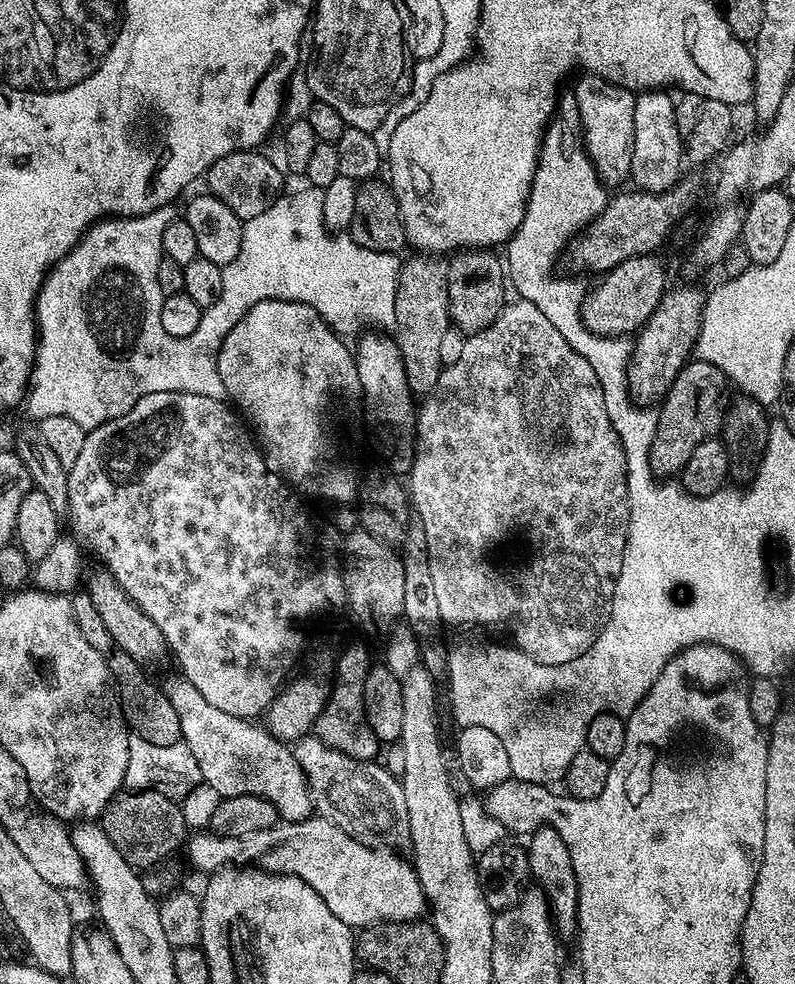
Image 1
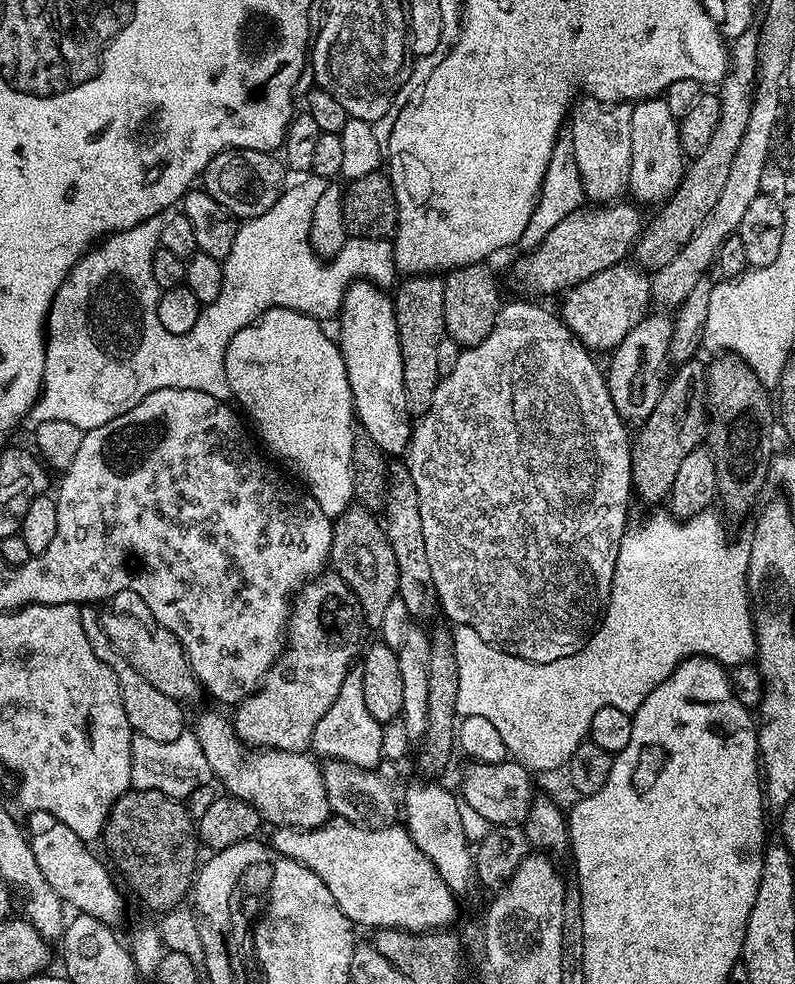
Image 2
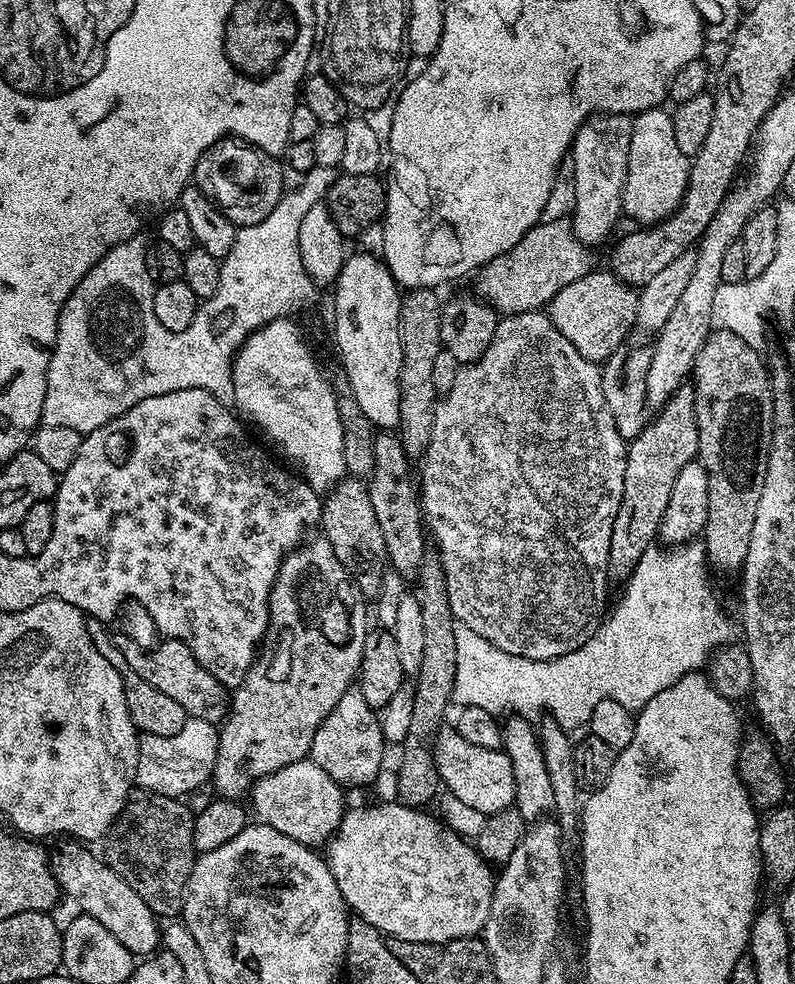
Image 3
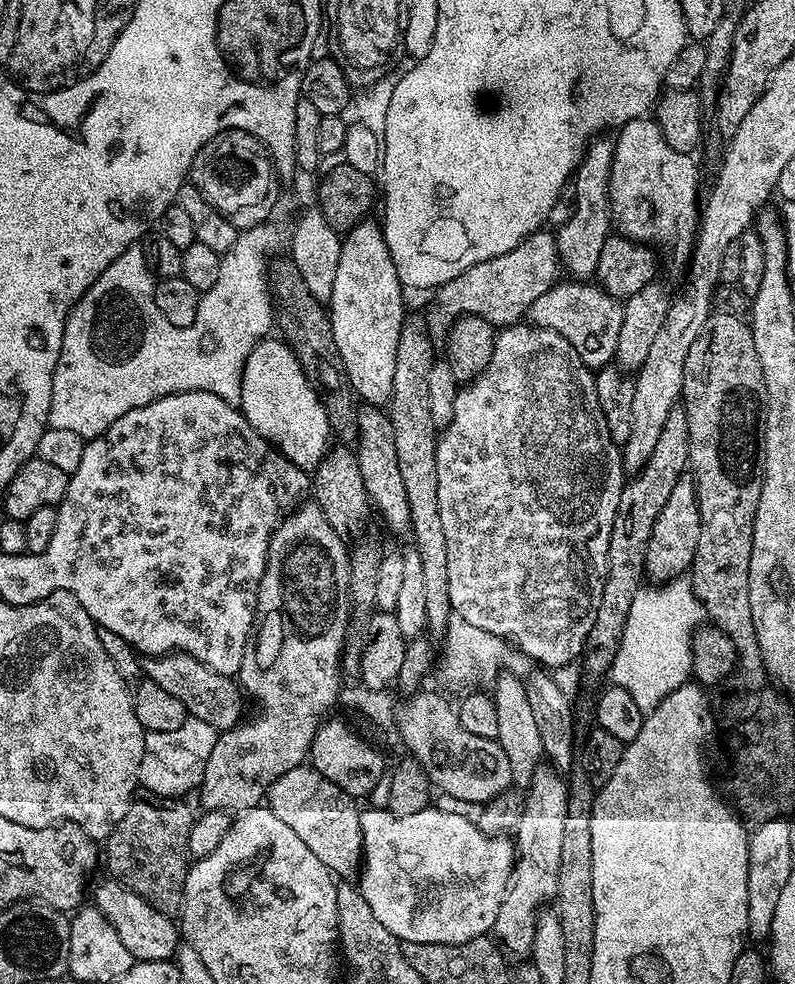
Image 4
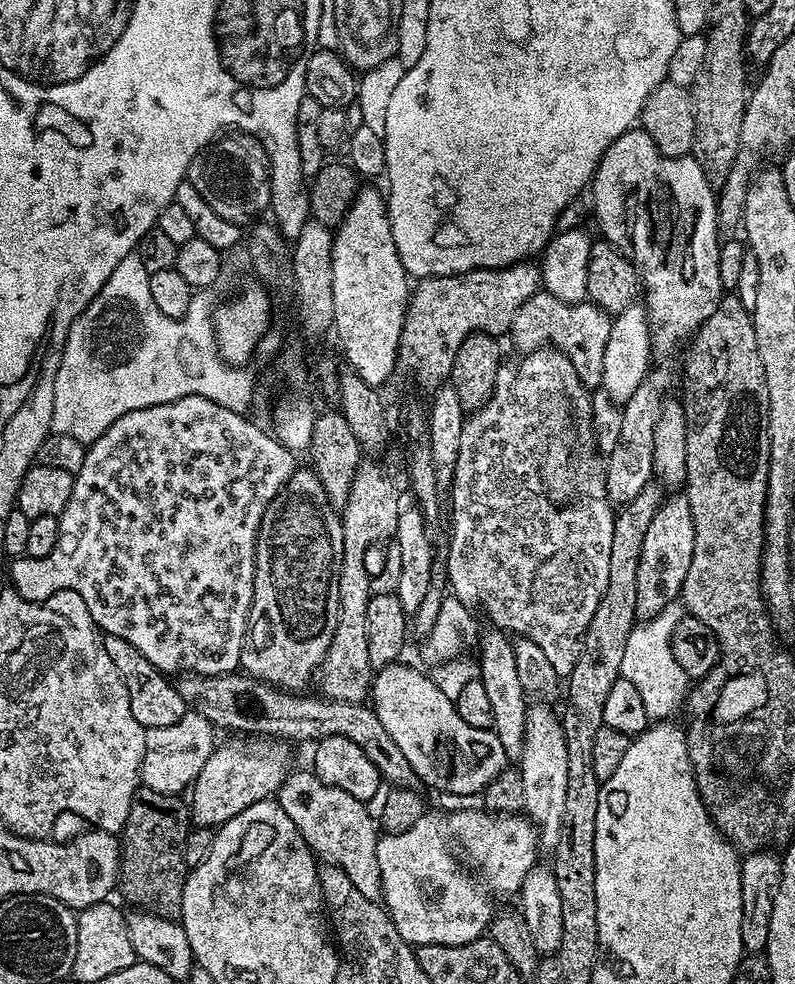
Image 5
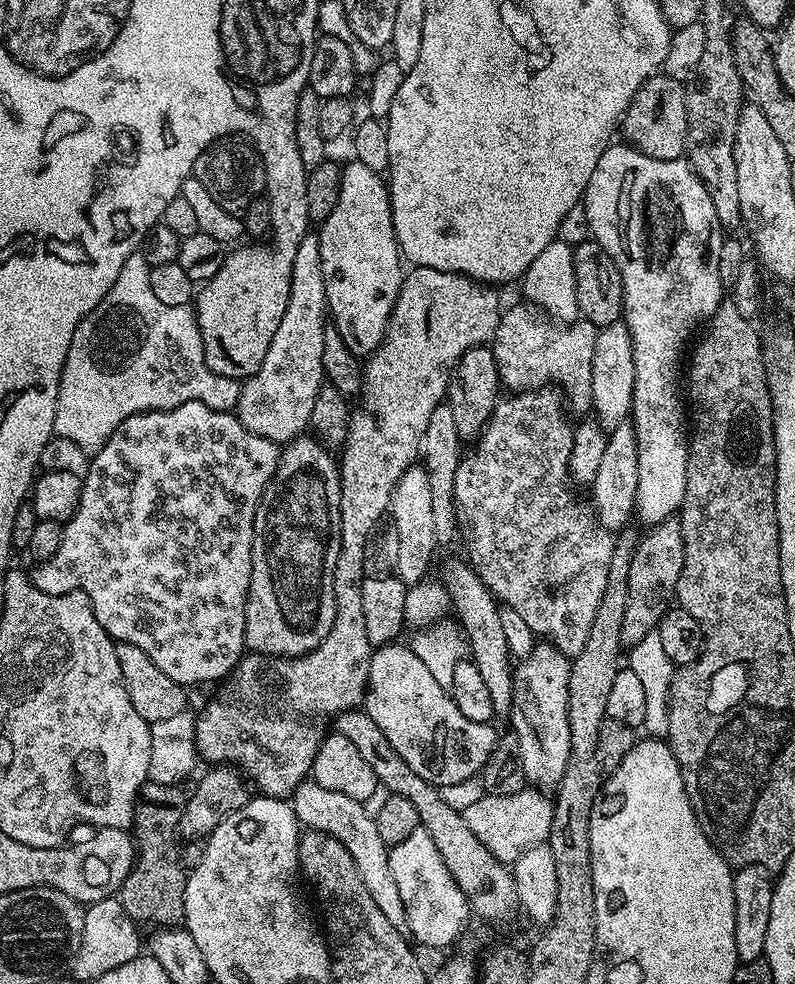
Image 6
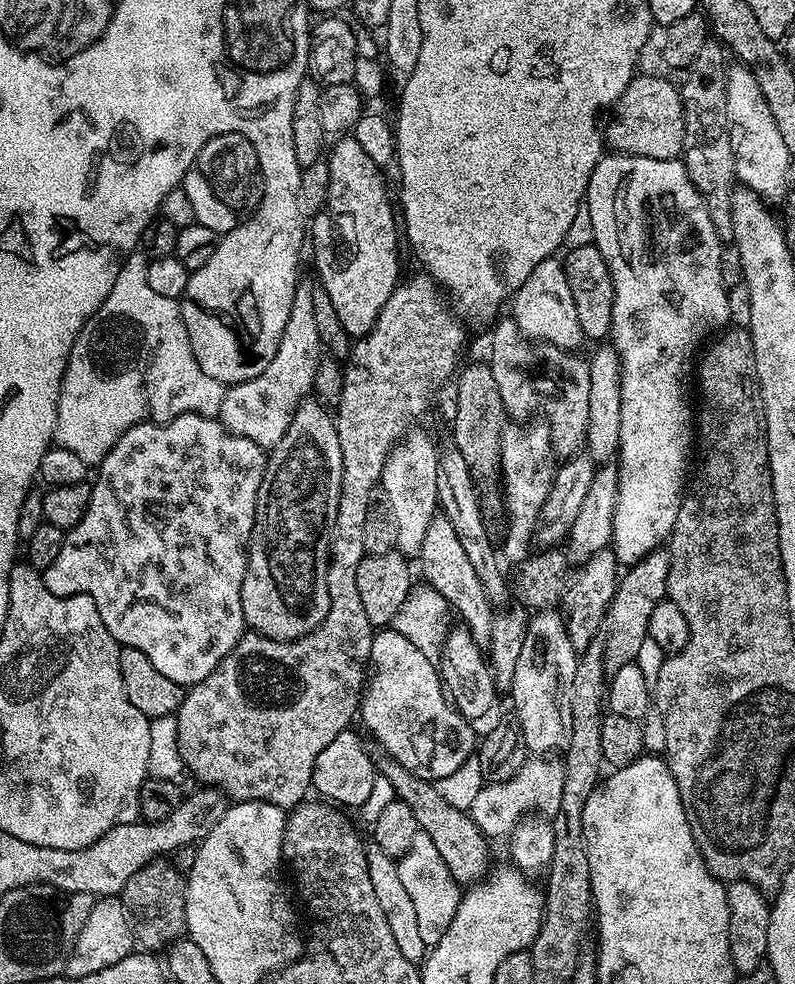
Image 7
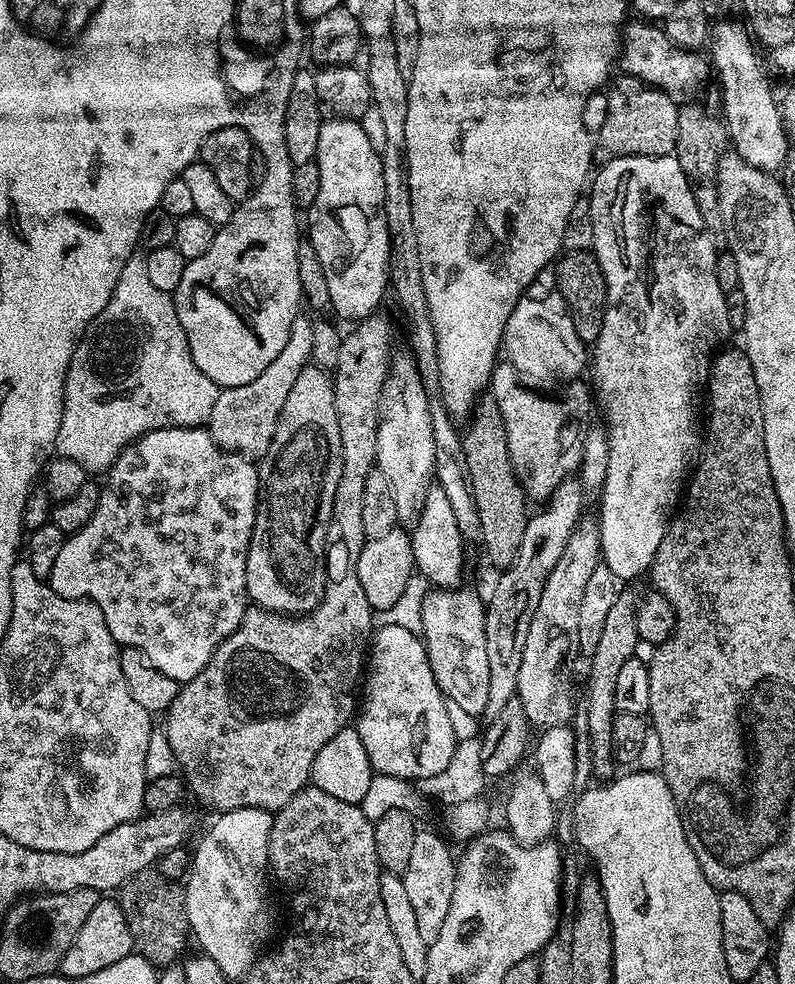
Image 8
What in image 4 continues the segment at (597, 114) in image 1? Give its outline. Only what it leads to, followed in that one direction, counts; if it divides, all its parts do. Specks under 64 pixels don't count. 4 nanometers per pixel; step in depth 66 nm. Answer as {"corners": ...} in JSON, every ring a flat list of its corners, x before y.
{"corners":[[596,138,588,145,588,149,584,151,584,156,580,160,580,165,574,173,574,188,576,184,576,209,570,212,570,215,559,225,560,229,555,229,556,249,560,255,560,262,565,273,568,272,569,277,575,278,577,281,584,282,589,278,595,277,596,267,598,266,598,253,602,251,602,242,606,242,606,238,613,231,612,210,608,199,608,179,610,178,610,170,614,162,615,143,608,138]]}

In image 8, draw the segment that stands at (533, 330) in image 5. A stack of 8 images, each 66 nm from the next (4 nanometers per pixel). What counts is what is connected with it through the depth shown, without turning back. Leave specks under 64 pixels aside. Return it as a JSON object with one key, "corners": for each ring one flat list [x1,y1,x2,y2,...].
{"corners":[[507,362,497,363,492,371,490,381,490,395,494,402,498,402,498,410,502,410,502,422,506,426,506,446,510,450,510,462,516,471,516,479,520,481,520,487,524,489,524,495,529,501,540,500,547,502,554,494,558,486,569,478,575,477,580,470,582,462,582,450,586,442,586,434,590,427,588,415,594,412,594,396,587,383,572,382,561,396,543,396,535,392,527,383,518,379,516,367]]}

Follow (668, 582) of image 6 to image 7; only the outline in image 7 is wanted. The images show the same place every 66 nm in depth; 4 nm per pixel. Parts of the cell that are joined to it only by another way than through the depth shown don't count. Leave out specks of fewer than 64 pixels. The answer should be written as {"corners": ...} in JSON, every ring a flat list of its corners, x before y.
{"corners":[[657,550,646,554,637,564,631,565,628,572,619,577,616,593,608,608,606,627,602,632,604,642,604,670,611,674,622,670,622,666,633,663,636,655,642,650,648,639,650,614,654,614,654,606,668,594,668,575,670,574,670,558,667,551]]}

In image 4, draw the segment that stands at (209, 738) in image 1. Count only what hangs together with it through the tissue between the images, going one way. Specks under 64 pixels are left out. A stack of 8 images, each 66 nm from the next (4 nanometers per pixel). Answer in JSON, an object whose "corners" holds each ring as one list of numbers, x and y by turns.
{"corners":[[301,766,282,774,268,787,266,807,278,814,281,822,286,822,302,842,333,874,340,878,352,878,357,875,362,864,364,843,360,825,361,809,356,808,357,801,348,796,334,782,322,778,310,766]]}

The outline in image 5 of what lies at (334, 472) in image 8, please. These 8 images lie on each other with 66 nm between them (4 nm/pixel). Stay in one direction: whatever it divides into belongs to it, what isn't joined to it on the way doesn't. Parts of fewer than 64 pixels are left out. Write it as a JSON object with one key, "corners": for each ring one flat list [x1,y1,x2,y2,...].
{"corners":[[308,466,297,467,286,487,262,514,256,539,254,598,248,615,248,629,240,651,240,668,247,675,281,690,304,690,326,658,338,626,338,578,342,566,342,526,337,509,328,501,322,482]]}

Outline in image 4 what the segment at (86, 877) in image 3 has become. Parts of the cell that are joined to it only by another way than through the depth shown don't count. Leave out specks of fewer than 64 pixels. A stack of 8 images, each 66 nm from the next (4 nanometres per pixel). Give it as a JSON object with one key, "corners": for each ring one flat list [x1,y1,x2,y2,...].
{"corners":[[107,878,96,888,94,907,118,930,118,938,136,960,172,960,182,943,182,933,173,917,162,914,138,894,124,887,119,880]]}

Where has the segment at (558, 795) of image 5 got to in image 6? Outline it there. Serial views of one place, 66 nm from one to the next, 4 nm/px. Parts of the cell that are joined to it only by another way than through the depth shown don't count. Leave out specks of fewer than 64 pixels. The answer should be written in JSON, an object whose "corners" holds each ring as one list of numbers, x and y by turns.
{"corners":[[547,642,540,645,514,668,512,685,511,731,516,737,518,763,525,781,540,790,552,790,566,774,566,758,570,758,570,718,568,717,569,657]]}

